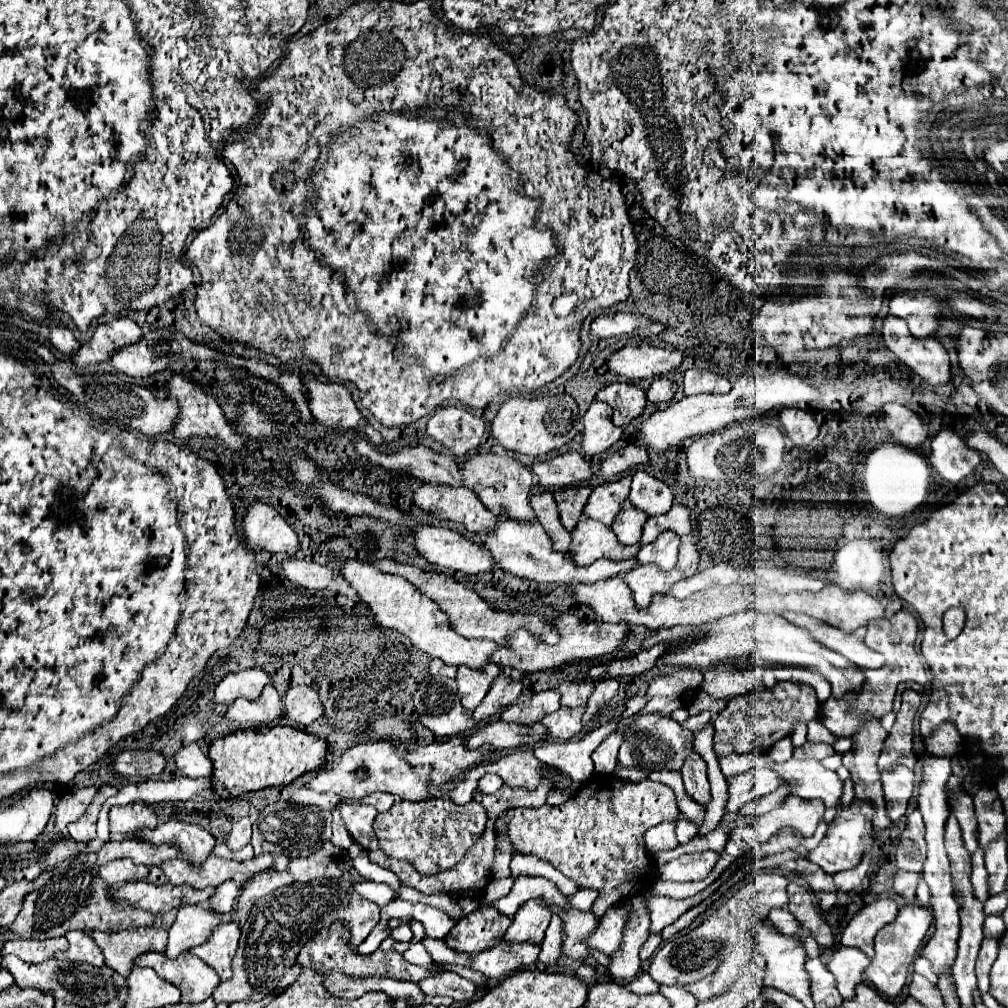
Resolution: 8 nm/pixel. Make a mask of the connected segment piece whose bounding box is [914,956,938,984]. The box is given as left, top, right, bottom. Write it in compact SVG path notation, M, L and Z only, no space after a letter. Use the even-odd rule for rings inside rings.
M916 958L914 960L914 972L918 972L918 974L922 974L922 976L926 976L932 984L936 984L938 982L938 976L932 972L932 966L930 966L930 962L926 960L926 958Z

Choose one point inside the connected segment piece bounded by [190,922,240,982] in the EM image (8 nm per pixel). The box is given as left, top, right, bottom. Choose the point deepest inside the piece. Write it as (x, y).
(217, 951)

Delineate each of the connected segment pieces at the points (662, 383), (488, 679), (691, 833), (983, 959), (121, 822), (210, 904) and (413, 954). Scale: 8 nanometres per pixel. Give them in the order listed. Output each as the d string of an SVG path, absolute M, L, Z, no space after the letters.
M660 376L660 378L654 378L654 382L646 390L646 398L650 402L670 402L674 398L676 390L678 390L678 386L674 380Z
M488 664L488 668L480 668L480 672L460 666L456 682L458 682L458 692L462 696L462 706L474 710L490 690L492 680L498 678L498 674L500 668L496 664Z
M680 818L678 824L676 824L676 836L678 836L678 844L686 844L688 840L692 840L696 836L698 828L692 820L688 818Z
M994 938L984 940L980 954L978 954L978 960L976 960L976 976L978 976L980 992L988 992L988 988L990 988L988 976L990 976L990 968L994 964L996 956L998 956L998 940L994 940Z
M126 804L114 806L110 810L110 830L112 834L132 836L132 832L140 832L140 828L156 828L158 816L146 804Z
M226 880L220 884L214 892L214 896L204 904L204 908L216 912L216 914L228 914L234 908L234 902L238 898L238 886L234 880Z
M414 943L412 947L403 952L403 957L412 964L424 967L431 966L433 963L430 954L422 943Z

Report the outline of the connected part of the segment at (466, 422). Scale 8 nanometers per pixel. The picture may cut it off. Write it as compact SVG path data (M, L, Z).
M446 406L432 414L426 432L454 456L464 456L466 452L478 448L484 434L484 420L464 408Z

